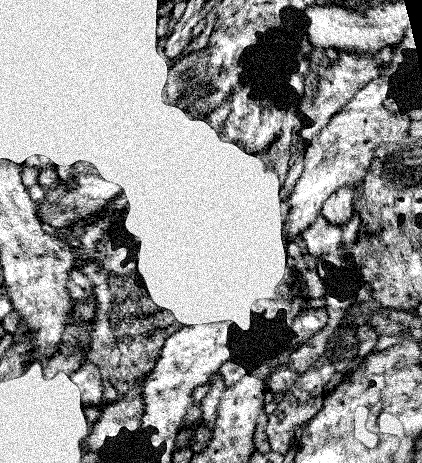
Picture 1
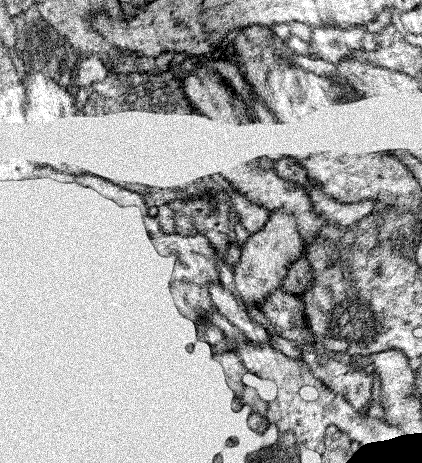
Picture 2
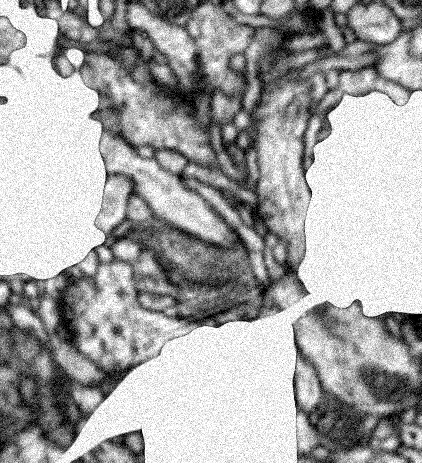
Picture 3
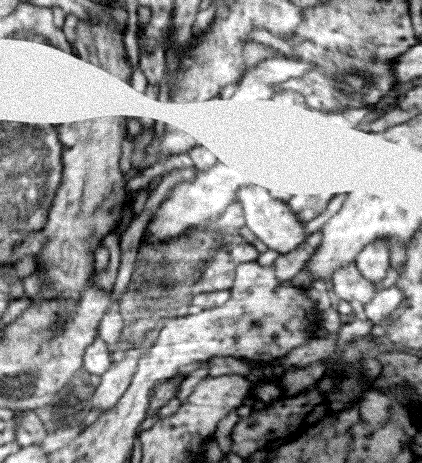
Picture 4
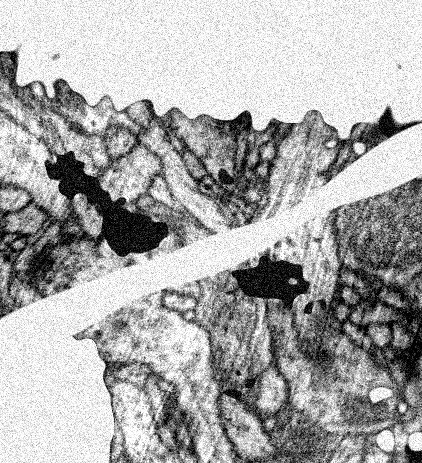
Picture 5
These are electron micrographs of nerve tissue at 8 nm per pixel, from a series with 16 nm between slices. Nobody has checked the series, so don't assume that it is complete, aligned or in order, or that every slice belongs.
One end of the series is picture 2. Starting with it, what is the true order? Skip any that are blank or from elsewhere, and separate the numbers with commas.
2, 1, 5, 4, 3

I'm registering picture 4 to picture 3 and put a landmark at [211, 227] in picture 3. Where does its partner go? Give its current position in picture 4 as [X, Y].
[172, 217]

